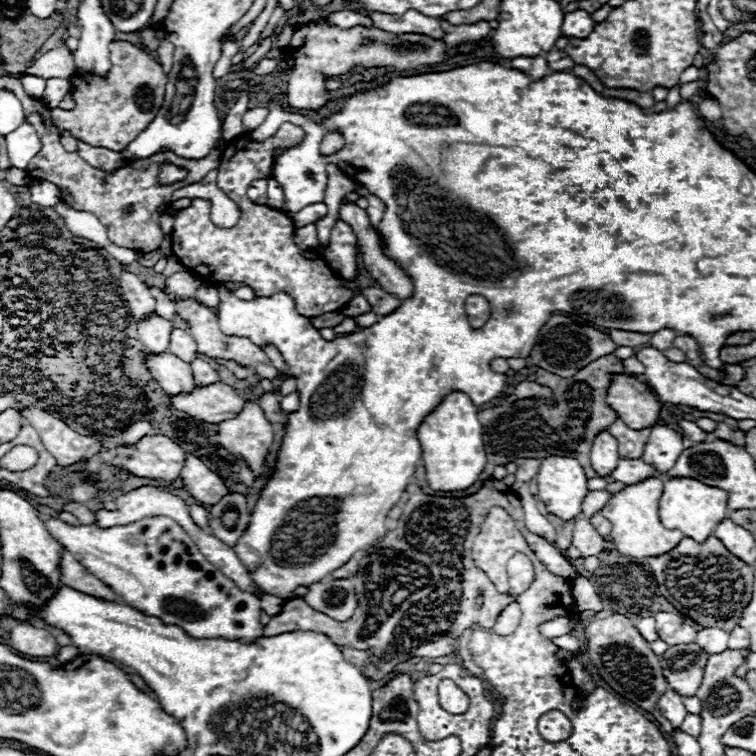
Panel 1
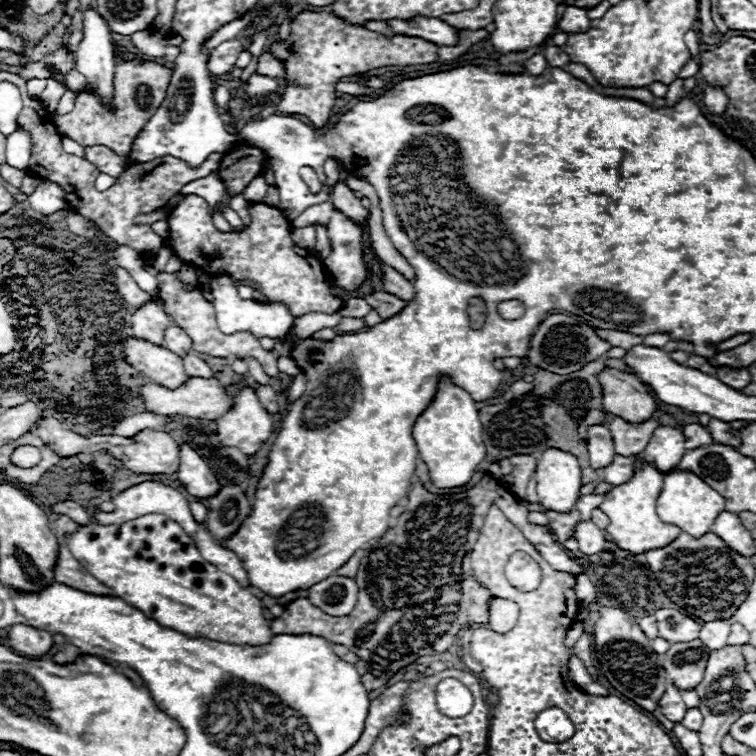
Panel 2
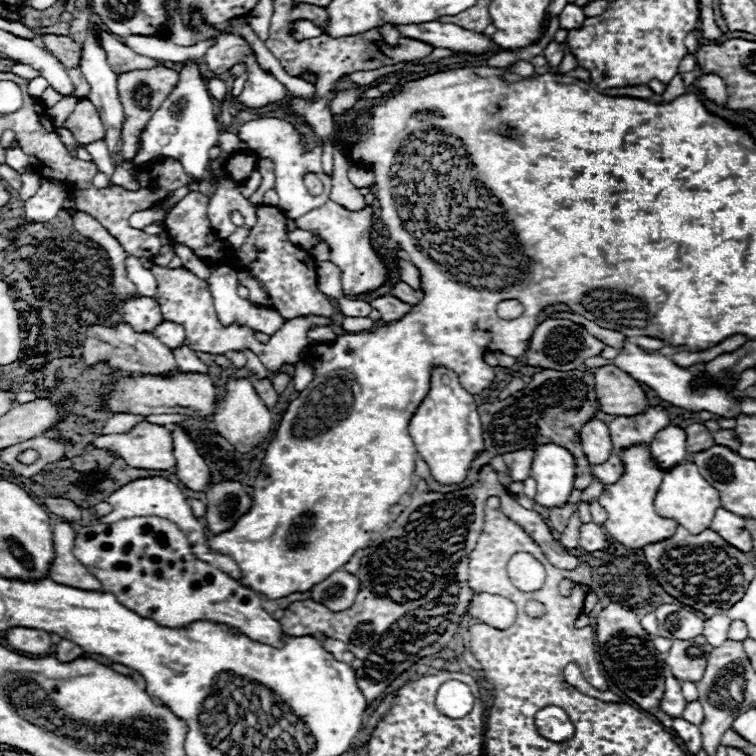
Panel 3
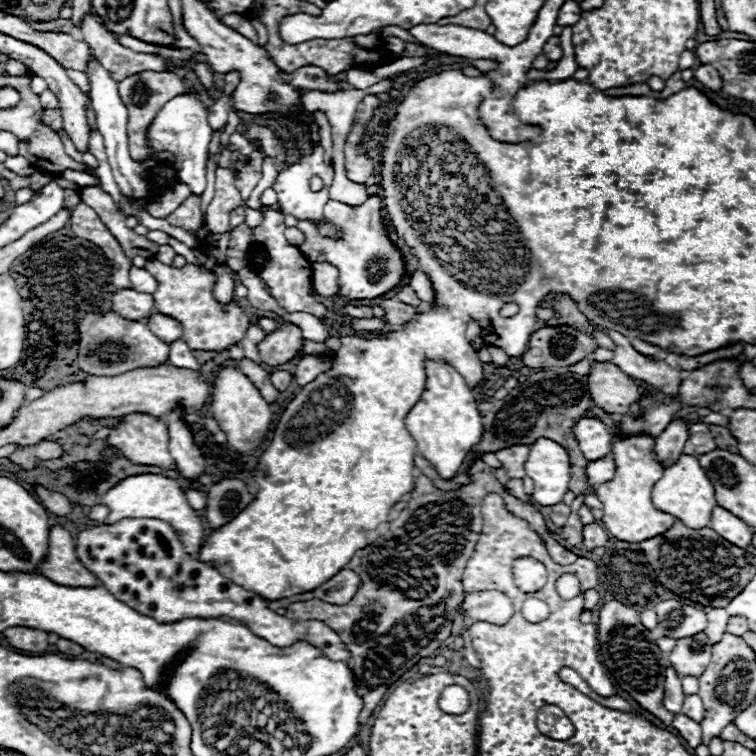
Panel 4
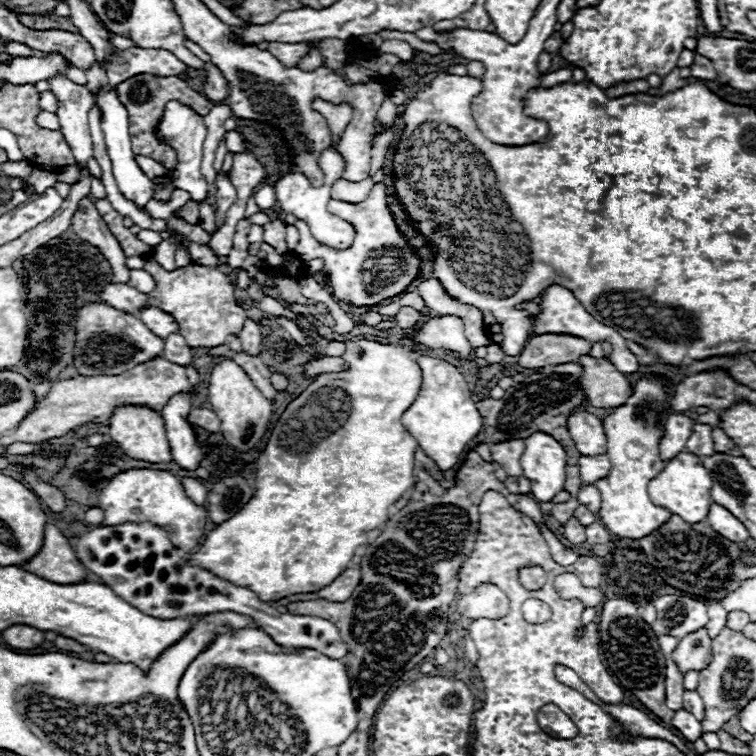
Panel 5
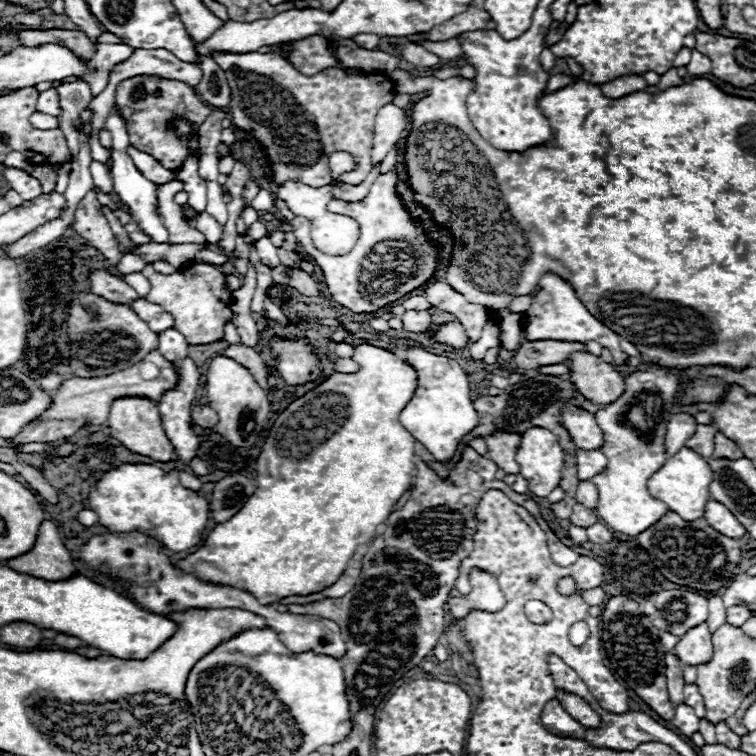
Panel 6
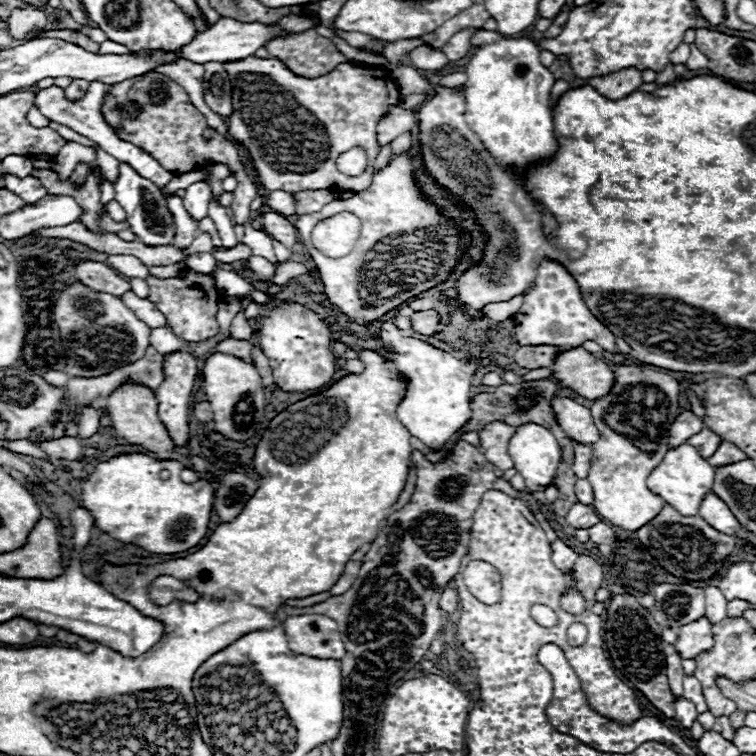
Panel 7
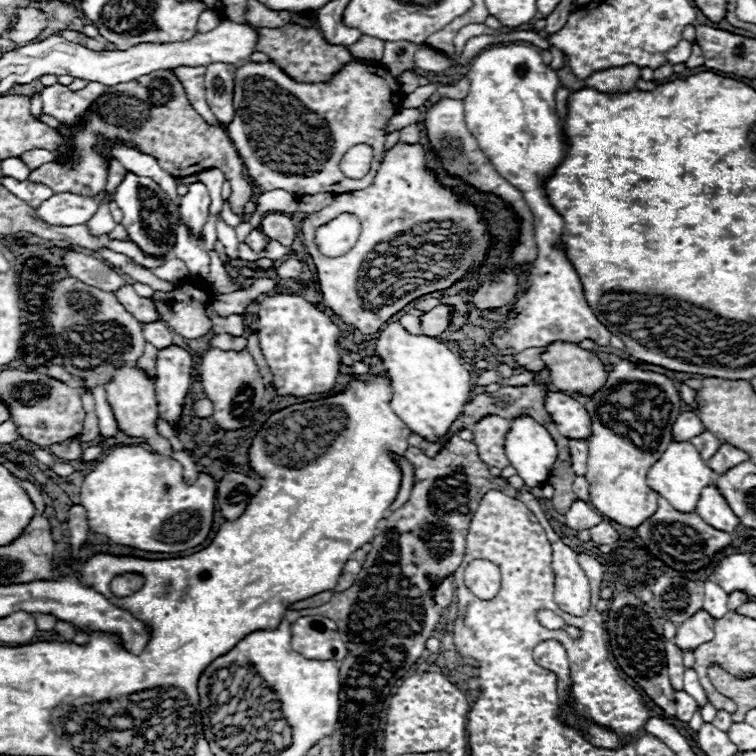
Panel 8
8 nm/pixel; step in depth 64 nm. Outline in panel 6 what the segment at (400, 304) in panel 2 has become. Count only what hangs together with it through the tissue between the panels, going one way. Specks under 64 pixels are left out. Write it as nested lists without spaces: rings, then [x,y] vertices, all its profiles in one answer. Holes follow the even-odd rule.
[[[406,310],[400,318],[402,318],[402,324],[404,324],[404,330],[408,330],[408,332],[426,332],[432,326],[428,310],[422,310],[422,312]]]

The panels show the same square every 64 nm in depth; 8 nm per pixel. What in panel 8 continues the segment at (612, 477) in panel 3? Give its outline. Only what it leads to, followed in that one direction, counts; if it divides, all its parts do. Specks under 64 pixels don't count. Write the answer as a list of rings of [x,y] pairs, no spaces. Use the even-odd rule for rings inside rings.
[[[570,440],[568,444],[572,454],[572,470],[576,476],[586,474],[586,460],[588,460],[588,442],[584,440]]]

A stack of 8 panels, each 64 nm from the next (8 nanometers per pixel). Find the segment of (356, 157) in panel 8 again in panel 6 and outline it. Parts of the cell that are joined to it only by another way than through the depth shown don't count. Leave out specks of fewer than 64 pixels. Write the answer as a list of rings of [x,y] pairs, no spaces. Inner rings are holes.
[[[332,152],[332,154],[328,154],[328,168],[332,172],[332,178],[336,180],[340,174],[354,168],[354,158],[346,152]]]

